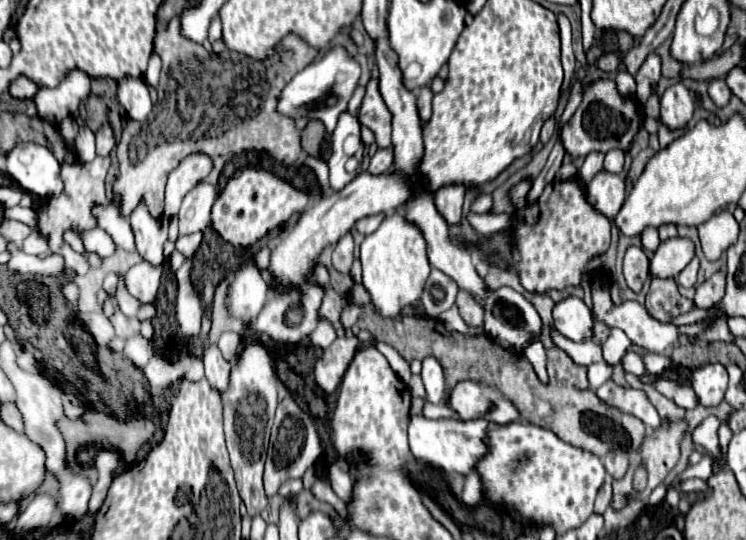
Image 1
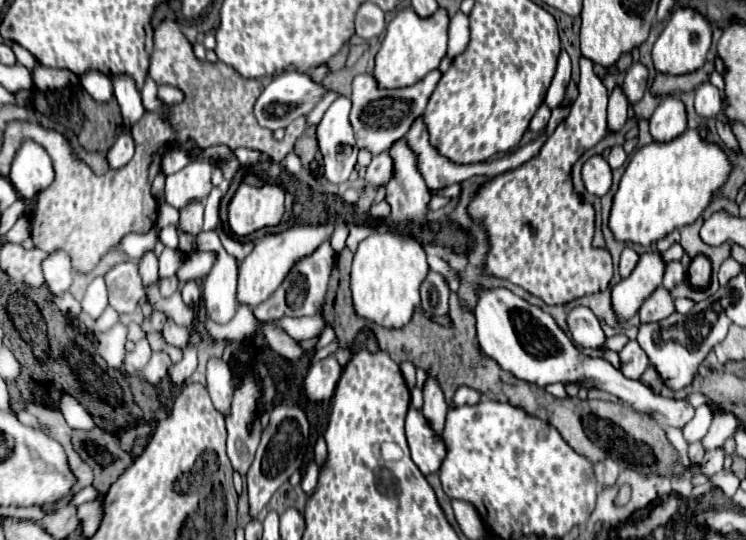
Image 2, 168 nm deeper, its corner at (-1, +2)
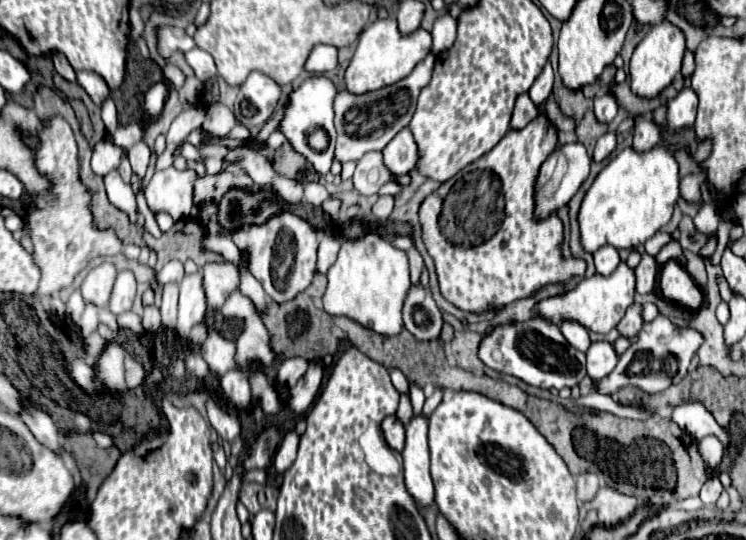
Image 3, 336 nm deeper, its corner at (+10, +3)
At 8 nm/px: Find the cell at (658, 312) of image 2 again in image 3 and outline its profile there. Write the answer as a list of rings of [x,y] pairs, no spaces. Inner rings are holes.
[[[633,304],[633,306],[629,306],[623,320],[617,324],[617,332],[623,338],[635,338],[637,332],[641,330],[641,326],[643,326],[643,322],[641,322],[641,306]]]

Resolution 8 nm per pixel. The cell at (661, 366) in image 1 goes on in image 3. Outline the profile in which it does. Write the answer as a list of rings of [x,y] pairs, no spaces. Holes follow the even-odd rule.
[[[595,342],[589,346],[589,352],[585,352],[585,368],[587,368],[587,376],[591,380],[599,380],[603,376],[607,376],[615,364],[617,364],[617,354],[613,350],[613,346],[609,342]]]

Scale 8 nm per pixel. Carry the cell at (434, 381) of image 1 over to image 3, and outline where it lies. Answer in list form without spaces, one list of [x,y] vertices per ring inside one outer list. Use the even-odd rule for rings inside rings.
[[[413,416],[405,430],[403,476],[409,496],[413,496],[419,508],[433,504],[433,482],[429,474],[429,446],[427,446],[427,420],[423,416]]]

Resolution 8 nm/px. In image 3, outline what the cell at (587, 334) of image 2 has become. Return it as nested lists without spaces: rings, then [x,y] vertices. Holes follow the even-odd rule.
[[[563,322],[561,324],[561,332],[567,338],[567,342],[573,348],[577,348],[579,352],[587,352],[589,350],[589,346],[591,346],[589,332],[581,324],[577,324],[577,322]]]

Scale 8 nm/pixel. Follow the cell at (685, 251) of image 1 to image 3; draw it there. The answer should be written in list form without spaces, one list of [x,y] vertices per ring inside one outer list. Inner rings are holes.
[[[621,262],[611,276],[595,274],[591,278],[583,278],[575,288],[569,288],[563,294],[555,294],[535,302],[533,312],[537,318],[557,326],[561,326],[565,320],[573,320],[585,326],[587,330],[607,334],[619,324],[619,320],[625,316],[625,310],[633,304],[633,294],[635,294],[633,270],[625,262]]]

